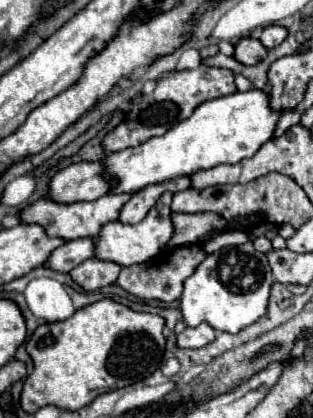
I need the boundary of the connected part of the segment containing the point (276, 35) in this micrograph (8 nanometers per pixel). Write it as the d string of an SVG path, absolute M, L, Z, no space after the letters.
M268 25L268 27L264 27L264 31L260 35L260 43L268 49L282 43L282 39L286 39L286 29L280 25Z

